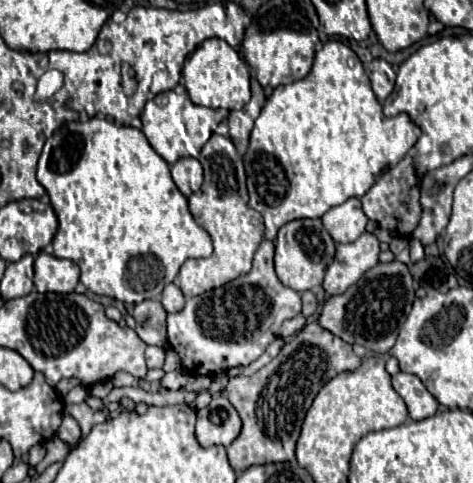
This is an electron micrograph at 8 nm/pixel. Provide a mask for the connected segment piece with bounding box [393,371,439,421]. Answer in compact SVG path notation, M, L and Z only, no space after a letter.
M399 371L393 377L393 389L403 397L403 401L407 403L409 409L409 417L413 421L421 421L425 417L431 417L433 413L437 413L439 403L437 399L425 389L425 385L421 383L421 379L417 375L411 373L403 373Z

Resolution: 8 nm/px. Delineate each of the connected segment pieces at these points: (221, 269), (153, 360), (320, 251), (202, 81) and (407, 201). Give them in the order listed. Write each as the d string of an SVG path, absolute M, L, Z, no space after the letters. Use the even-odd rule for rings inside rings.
M215 135L205 143L199 155L199 163L205 171L205 181L197 193L189 197L189 211L195 221L211 235L213 253L205 259L187 259L177 275L177 285L185 293L185 297L201 295L205 291L217 289L239 275L251 271L251 261L257 247L263 241L263 217L253 211L247 201L247 185L245 185L245 169L241 155L237 153L233 141L223 135Z
M147 347L147 367L149 369L161 369L163 367L163 361L165 361L165 351L161 347Z
M295 219L279 229L279 235L275 239L275 271L283 285L299 293L319 287L325 277L325 269L333 261L333 257L335 243L331 235L323 229L321 219Z
M205 39L183 65L183 79L187 93L195 105L211 107L211 109L243 109L243 105L251 99L249 81L251 76L247 71L247 63L239 57L239 53L229 47L223 39Z
M407 155L403 161L399 161L395 167L381 173L379 181L361 197L365 215L375 221L379 227L389 229L397 237L411 237L413 229L419 223L421 215L421 203L419 203L419 175L413 167L413 157Z

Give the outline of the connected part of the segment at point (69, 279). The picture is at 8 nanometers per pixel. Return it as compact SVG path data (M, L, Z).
M41 251L35 257L35 289L39 293L71 293L79 283L79 265Z

